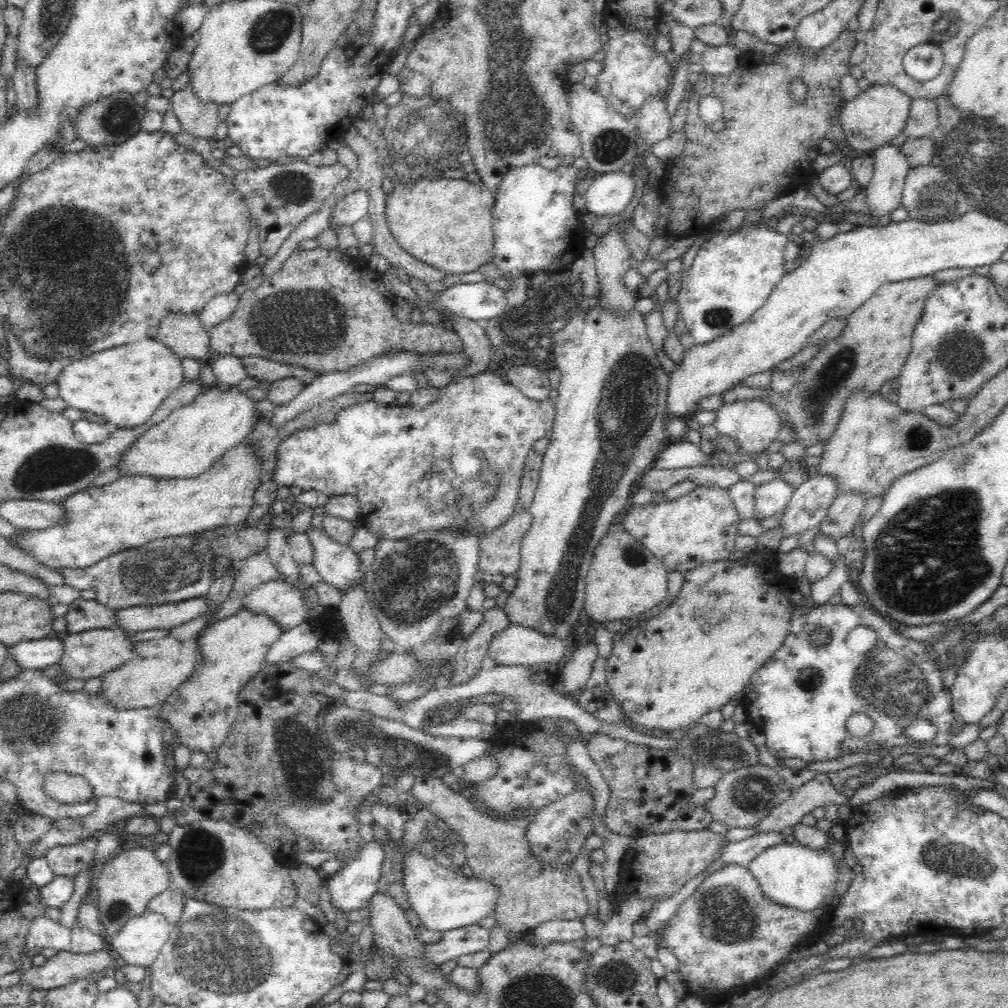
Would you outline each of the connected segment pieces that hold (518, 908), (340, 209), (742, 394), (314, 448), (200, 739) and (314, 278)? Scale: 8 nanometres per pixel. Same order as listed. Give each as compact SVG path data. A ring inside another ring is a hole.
M415 777L411 792L414 798L424 804L424 809L436 815L441 826L452 829L452 834L458 835L465 862L471 868L473 876L491 882L500 891L498 908L494 914L498 926L491 929L491 953L506 948L510 932L520 936L552 920L582 920L587 914L589 908L582 882L570 865L544 867L528 851L526 828L530 824L530 814L513 819L492 815L470 796L448 787L441 777Z
M354 190L335 204L330 223L334 225L352 225L367 217L369 194L365 190Z
M931 275L883 284L860 308L847 316L840 336L827 342L807 362L801 370L801 381L787 395L780 395L768 386L749 388L738 384L720 394L720 406L735 400L764 400L777 411L781 421L794 427L801 446L807 449L817 443L826 443L836 431L846 398L858 386L872 394L902 372L911 353L912 333L922 316L926 299L940 284L942 282Z
M488 370L473 377L464 377L457 380L456 383L448 383L441 392L440 398L436 399L434 404L426 410L415 410L410 405L399 405L394 408L392 405L378 403L374 400L361 402L342 410L338 413L337 418L330 424L316 424L312 428L296 430L291 436L288 436L276 448L276 457L274 472L270 482L277 486L285 486L292 488L295 492L316 490L325 495L352 494L360 503L360 518L358 524L379 532L382 539L390 538L394 540L402 540L408 538L416 532L422 530L457 530L458 532L475 532L489 533L494 528L498 528L500 524L504 524L510 516L514 514L516 508L516 500L519 500L519 487L521 485L521 477L523 476L524 461L530 450L533 450L535 442L544 439L548 431L553 430L554 420L556 420L556 406L554 395L544 398L544 400L532 400L525 394L522 394L512 383L504 380L494 370Z
M243 607L238 609L236 614L227 616L203 629L196 642L202 651L202 656L199 658L204 658L204 662L199 660L195 671L179 686L180 688L176 692L172 692L172 696L158 707L161 709L161 720L165 720L171 726L179 738L179 744L187 746L190 750L200 750L205 753L216 751L224 742L224 738L228 736L232 724L236 723L238 694L246 682L260 672L269 648L284 631L267 614L256 614Z
M316 247L310 250L294 249L284 261L282 268L265 277L262 284L254 289L246 289L238 299L232 316L208 331L209 350L218 355L258 356L276 362L304 367L322 373L337 373L355 367L374 357L394 352L396 349L416 352L458 352L463 347L462 339L448 324L426 322L424 334L418 337L414 326L402 322L394 316L393 292L384 287L380 273L368 266L368 258L346 256L337 249L328 250Z

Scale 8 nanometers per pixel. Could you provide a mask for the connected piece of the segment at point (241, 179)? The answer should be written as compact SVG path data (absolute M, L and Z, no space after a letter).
M297 159L282 165L271 163L264 168L240 171L231 177L237 191L247 203L251 220L258 222L261 254L268 259L274 256L294 229L322 206L335 186L346 180L349 173L340 162L319 165Z

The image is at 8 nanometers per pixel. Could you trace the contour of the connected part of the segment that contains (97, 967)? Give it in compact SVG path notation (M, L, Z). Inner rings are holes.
M108 946L89 954L58 951L53 958L46 959L42 966L29 969L23 980L34 989L54 989L87 978L88 975L103 975L105 970L122 965Z

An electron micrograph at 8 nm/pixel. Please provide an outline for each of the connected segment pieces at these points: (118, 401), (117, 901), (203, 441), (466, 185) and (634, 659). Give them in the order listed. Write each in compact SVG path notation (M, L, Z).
M153 338L90 354L62 368L56 378L58 396L68 407L100 414L120 428L134 428L147 422L160 402L183 382L180 358Z
M139 846L118 853L115 858L104 862L94 876L92 887L98 893L95 897L99 922L104 927L102 939L110 940L124 927L128 919L147 911L152 898L172 888L167 861L160 860L152 848Z
M237 385L228 390L220 390L212 387L196 396L190 404L172 412L164 422L150 428L146 434L142 434L134 446L122 456L120 464L121 477L124 476L150 476L153 478L193 478L202 475L212 464L216 463L228 450L242 444L250 435L250 431L258 424L261 416L257 412L258 401L248 397L245 391Z
M439 174L433 177L418 178L408 184L396 184L390 194L386 194L385 216L398 246L434 268L447 274L464 274L474 272L482 264L491 261L492 250L495 248L492 228L492 212L488 206L484 190L478 184L465 179L446 178Z
M752 557L746 566L736 566L736 568L738 568L738 572L734 572L732 566L728 568L728 559L724 559L700 564L700 566L686 571L678 596L671 605L644 616L639 625L631 628L626 634L620 635L619 632L614 634L612 653L607 659L607 683L612 690L612 695L620 703L623 714L635 725L641 724L644 728L658 728L658 730L665 731L696 725L703 714L713 710L721 710L730 701L739 700L742 697L743 689L751 681L752 675L783 646L789 633L792 613L796 606L789 597L786 598L786 594L784 594L786 586L782 586L782 582L776 578L774 580L756 580L756 578L760 578L762 570L768 570L768 566L762 568L760 563L752 562Z

